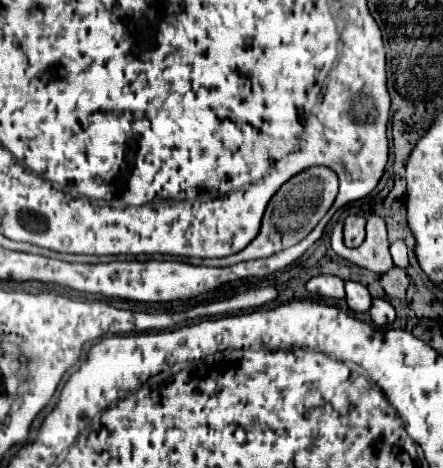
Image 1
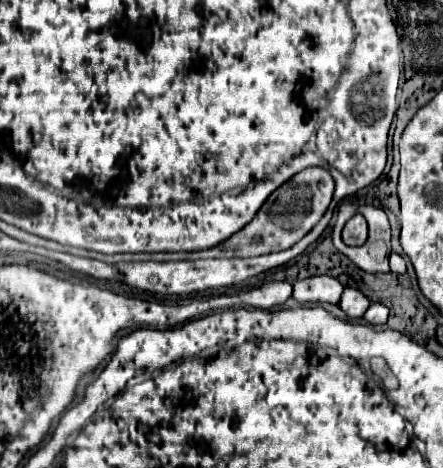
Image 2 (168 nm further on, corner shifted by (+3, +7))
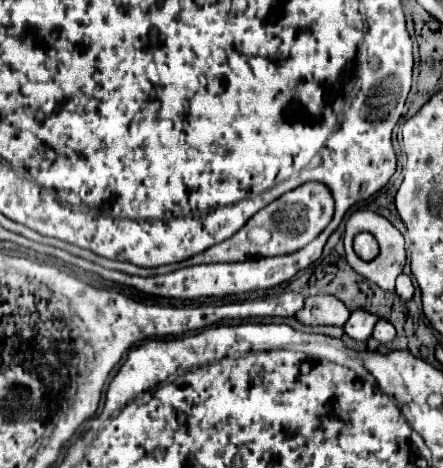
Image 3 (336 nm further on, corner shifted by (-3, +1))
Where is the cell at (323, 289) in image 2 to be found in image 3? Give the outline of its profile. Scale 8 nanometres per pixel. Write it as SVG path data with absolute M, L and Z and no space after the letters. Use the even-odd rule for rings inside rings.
M314 296L306 300L306 308L296 314L304 326L344 326L350 310L334 296Z

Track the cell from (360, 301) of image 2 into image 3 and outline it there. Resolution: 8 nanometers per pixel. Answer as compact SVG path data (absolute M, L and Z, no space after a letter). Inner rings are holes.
M356 310L350 314L348 322L344 324L344 332L346 332L346 336L350 336L356 342L366 342L372 336L376 322L378 320L374 314L368 314L366 310Z

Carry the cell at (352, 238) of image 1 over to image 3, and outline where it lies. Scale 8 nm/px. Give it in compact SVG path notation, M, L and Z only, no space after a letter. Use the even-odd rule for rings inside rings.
M362 232L362 234L358 234L358 236L354 238L354 250L356 250L356 254L358 254L362 260L372 260L372 258L376 258L376 254L380 252L376 238L374 238L372 234L368 234L368 232Z

